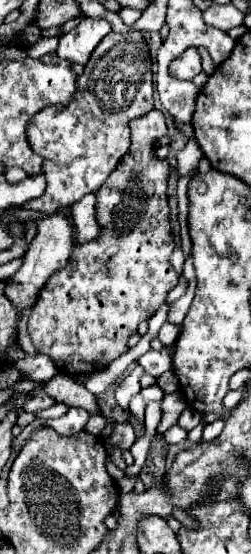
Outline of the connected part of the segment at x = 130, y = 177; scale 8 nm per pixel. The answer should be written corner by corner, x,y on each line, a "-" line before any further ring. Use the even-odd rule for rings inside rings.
150,110
148,114
130,120
128,128
132,134
132,146
96,192
96,222
100,226
98,238
74,246
66,268
50,276
46,286
40,290
28,322
28,332
36,350
50,356
58,372
72,378
90,376
94,370
102,370
112,360
126,354
130,350
128,338
138,330
138,324
150,320
164,304
168,292
178,284
178,274
170,264
170,254
176,248
166,192
170,164
156,156
156,140
168,132
164,114
160,110

